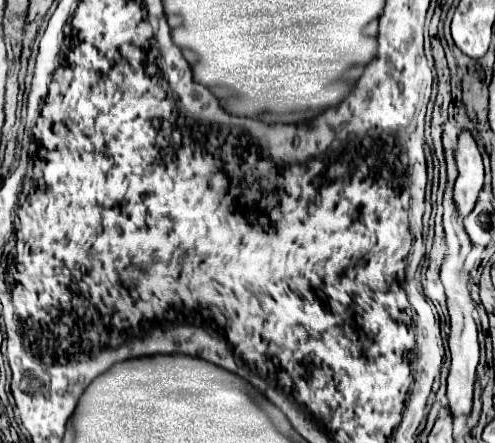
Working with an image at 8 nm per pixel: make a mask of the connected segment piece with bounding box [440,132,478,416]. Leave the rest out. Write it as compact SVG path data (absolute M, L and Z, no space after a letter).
M442 132L442 146L444 146L444 158L446 158L446 170L448 170L448 184L444 190L444 216L442 216L442 226L446 232L446 246L448 246L448 256L446 262L440 270L440 280L446 288L446 296L448 296L448 310L450 310L450 374L448 374L448 406L452 408L452 414L468 414L472 410L472 390L474 390L474 380L476 380L476 366L478 366L478 330L476 330L476 322L472 320L472 298L470 298L470 274L462 274L464 268L464 260L472 250L472 242L464 230L464 226L460 224L460 214L456 210L456 202L454 202L454 182L458 176L456 170L456 162L454 162L454 146L448 138L448 132Z

